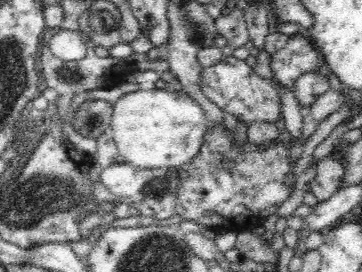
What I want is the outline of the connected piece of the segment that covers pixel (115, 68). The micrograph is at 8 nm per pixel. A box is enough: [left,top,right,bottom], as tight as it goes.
[40,27,168,102]

